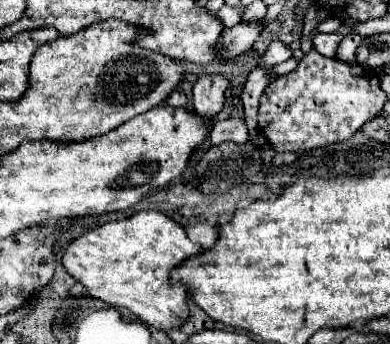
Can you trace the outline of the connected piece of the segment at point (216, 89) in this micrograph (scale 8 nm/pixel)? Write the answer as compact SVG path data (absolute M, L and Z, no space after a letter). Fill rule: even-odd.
M203 75L193 87L193 107L201 117L217 115L225 105L227 79L223 75Z

